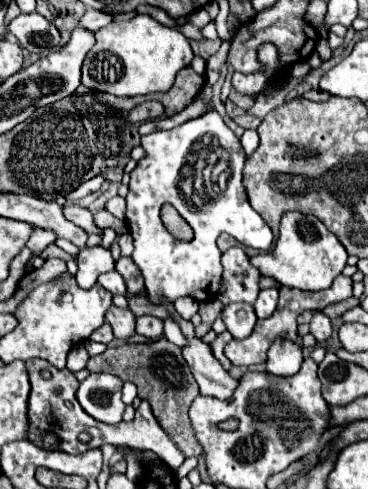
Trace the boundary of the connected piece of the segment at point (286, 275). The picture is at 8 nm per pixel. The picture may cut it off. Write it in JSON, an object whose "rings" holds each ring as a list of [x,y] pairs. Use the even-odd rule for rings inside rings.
{"rings":[[[286,212],[280,222],[280,238],[274,250],[250,258],[262,276],[272,276],[282,286],[300,290],[324,290],[344,270],[348,252],[342,242],[318,220],[302,212]]]}

